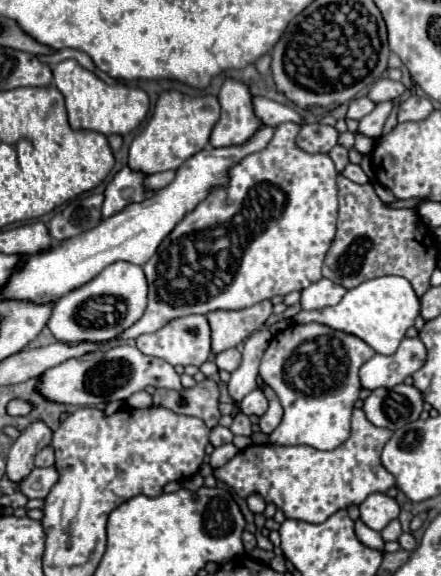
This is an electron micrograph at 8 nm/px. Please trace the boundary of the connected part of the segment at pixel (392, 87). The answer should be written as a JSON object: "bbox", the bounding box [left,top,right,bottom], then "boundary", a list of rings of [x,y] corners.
{"bbox":[369,79,405,103],"boundary":[[[379,79],[373,83],[373,87],[369,89],[369,99],[373,103],[381,103],[381,101],[395,101],[403,95],[405,85],[399,81],[391,81],[391,79]]]}

